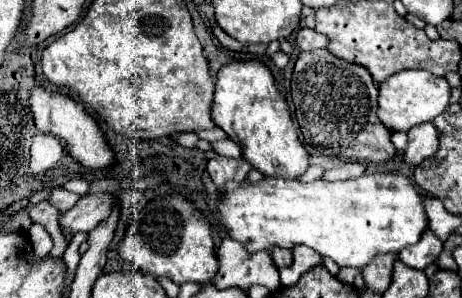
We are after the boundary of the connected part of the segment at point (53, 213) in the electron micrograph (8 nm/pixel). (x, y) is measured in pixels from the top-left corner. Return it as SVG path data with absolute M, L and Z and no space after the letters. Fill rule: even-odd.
M41 201L41 203L33 205L33 207L29 207L27 211L29 211L29 217L31 217L33 223L39 223L39 225L47 227L47 233L49 233L51 239L55 241L55 247L49 251L49 255L51 255L55 261L61 261L61 255L63 255L63 251L65 251L65 247L67 247L67 241L65 241L63 233L59 231L59 221L57 221L57 219L59 219L59 209L53 207L53 205L47 203L47 201Z

